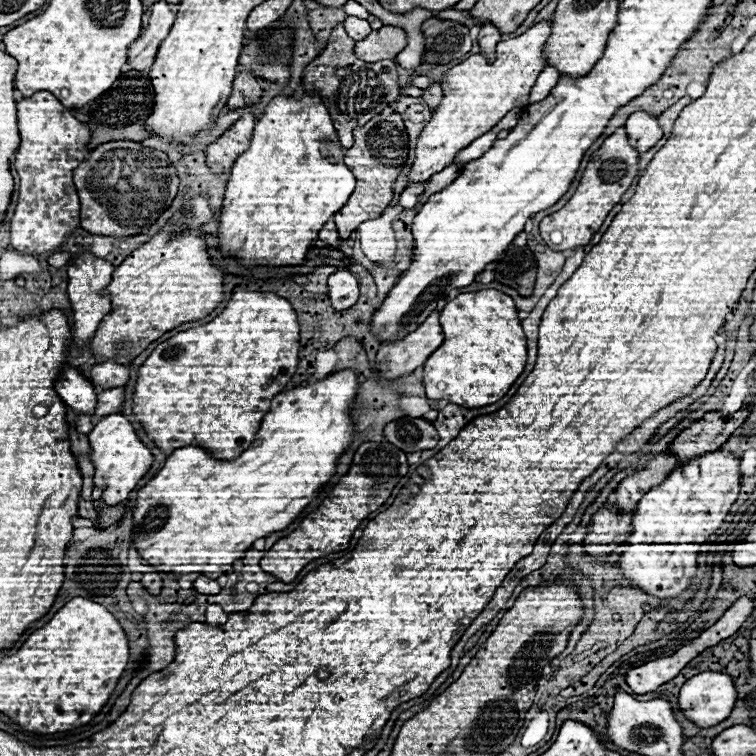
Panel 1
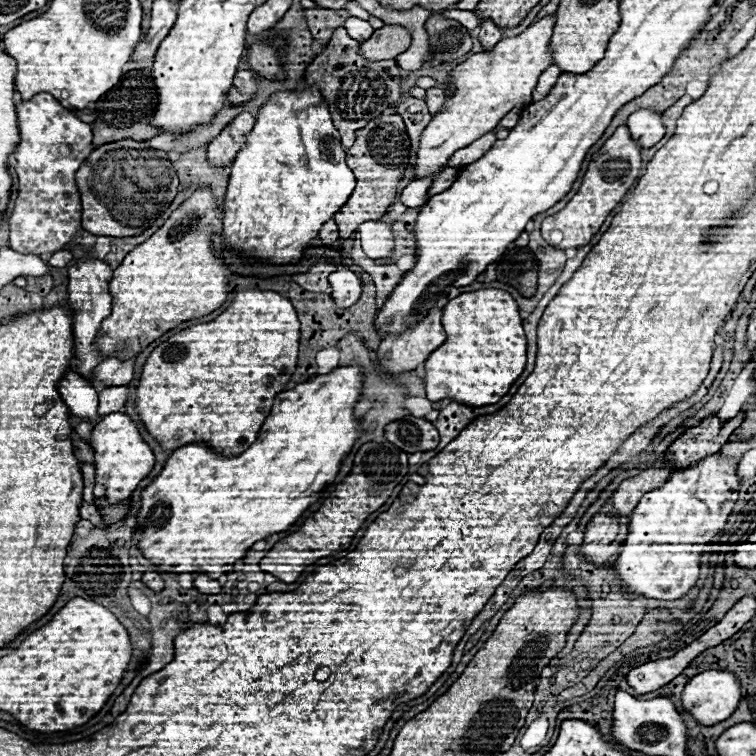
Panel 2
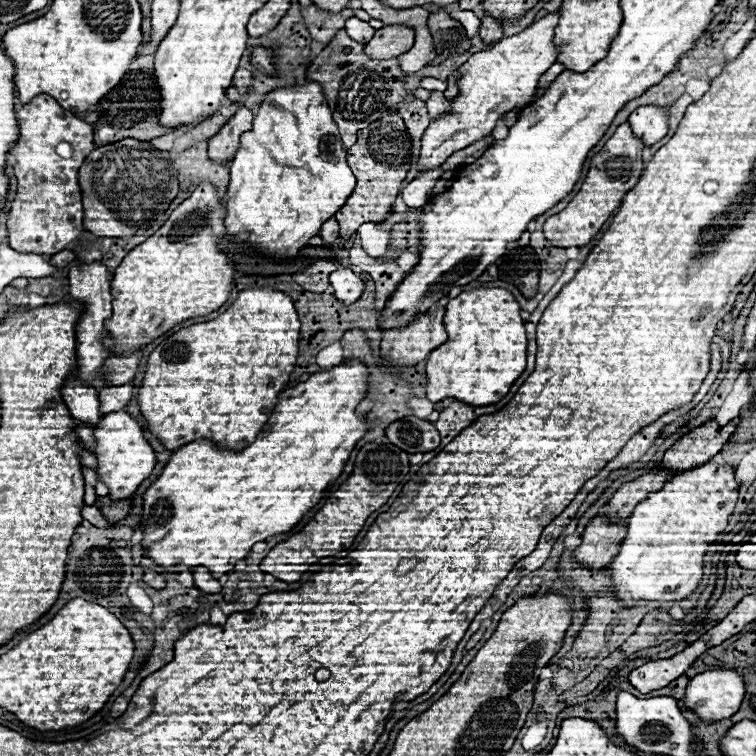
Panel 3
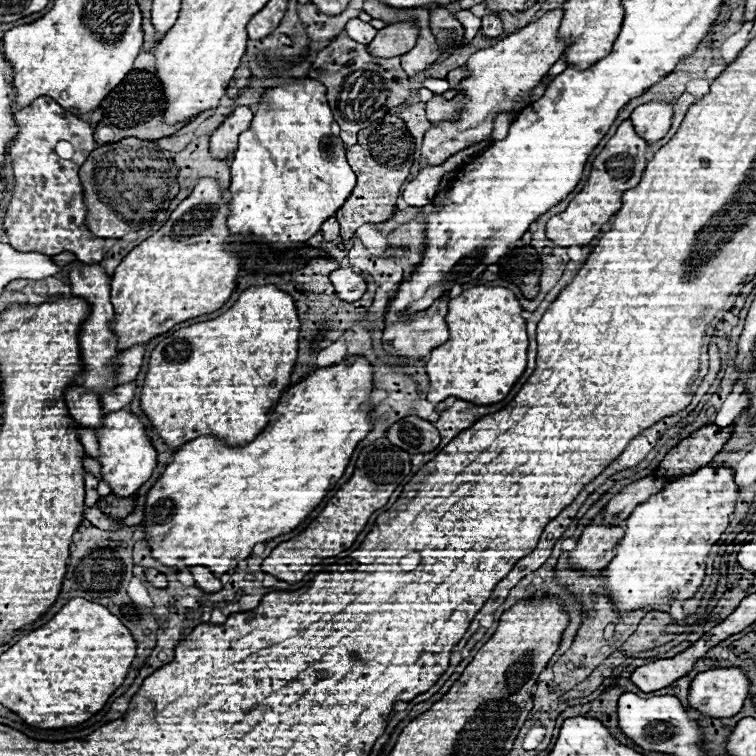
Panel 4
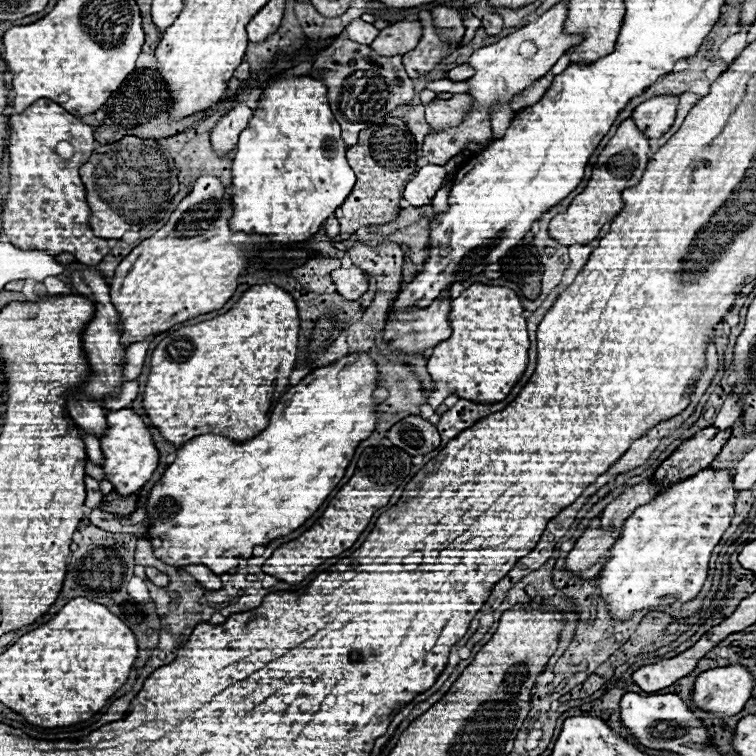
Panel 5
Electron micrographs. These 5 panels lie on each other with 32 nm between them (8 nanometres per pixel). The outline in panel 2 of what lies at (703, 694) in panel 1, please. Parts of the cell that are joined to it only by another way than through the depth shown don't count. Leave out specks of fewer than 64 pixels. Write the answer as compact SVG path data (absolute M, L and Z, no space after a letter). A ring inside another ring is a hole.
M706 670L688 680L682 692L682 706L700 724L712 726L732 716L740 702L740 680L734 672Z

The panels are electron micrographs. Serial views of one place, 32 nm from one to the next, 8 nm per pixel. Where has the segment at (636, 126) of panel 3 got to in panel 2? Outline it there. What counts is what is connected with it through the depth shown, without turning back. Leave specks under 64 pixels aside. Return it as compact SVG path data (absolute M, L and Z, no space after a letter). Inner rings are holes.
M640 108L632 112L628 118L628 128L632 136L640 140L642 148L654 146L666 134L666 126L662 124L662 112L656 112L650 108Z

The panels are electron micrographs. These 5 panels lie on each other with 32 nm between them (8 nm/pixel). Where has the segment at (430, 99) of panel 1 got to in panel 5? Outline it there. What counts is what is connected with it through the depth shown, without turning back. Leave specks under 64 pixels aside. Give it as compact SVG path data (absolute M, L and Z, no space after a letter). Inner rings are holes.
M470 94L452 96L450 100L434 100L426 104L426 122L438 132L446 128L456 128L472 110L472 104L474 100Z

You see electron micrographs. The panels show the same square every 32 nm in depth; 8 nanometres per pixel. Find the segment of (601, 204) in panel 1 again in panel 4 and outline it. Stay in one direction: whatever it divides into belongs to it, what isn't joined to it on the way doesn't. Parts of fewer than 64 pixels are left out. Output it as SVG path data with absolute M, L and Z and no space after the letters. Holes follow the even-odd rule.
M624 120L618 126L616 134L604 146L602 154L598 154L596 160L592 162L592 172L590 172L590 178L584 184L582 192L576 194L576 198L568 204L568 208L564 212L560 212L548 220L546 236L550 240L554 240L554 244L560 244L560 246L590 244L598 236L600 228L622 208L624 190L634 188L640 182L642 172L646 168L646 158L644 158L646 148L648 148L648 142L636 134L630 120Z

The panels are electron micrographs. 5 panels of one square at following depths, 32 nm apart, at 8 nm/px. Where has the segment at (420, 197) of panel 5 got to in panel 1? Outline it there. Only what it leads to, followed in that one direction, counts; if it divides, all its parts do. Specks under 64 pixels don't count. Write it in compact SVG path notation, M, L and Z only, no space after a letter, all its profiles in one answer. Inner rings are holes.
M420 182L420 184L410 184L402 194L400 194L400 200L398 204L404 208L404 210L410 210L410 208L416 208L418 202L420 202L420 196L426 188L426 182Z

